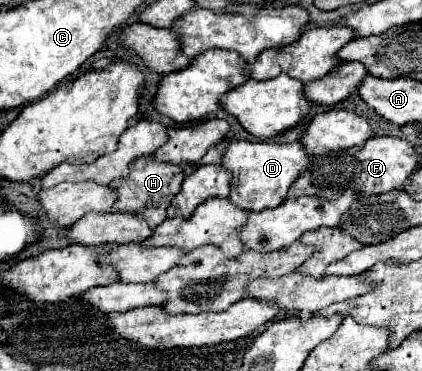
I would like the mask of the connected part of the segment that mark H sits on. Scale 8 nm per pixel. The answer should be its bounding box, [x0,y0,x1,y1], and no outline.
[109,157,191,227]

